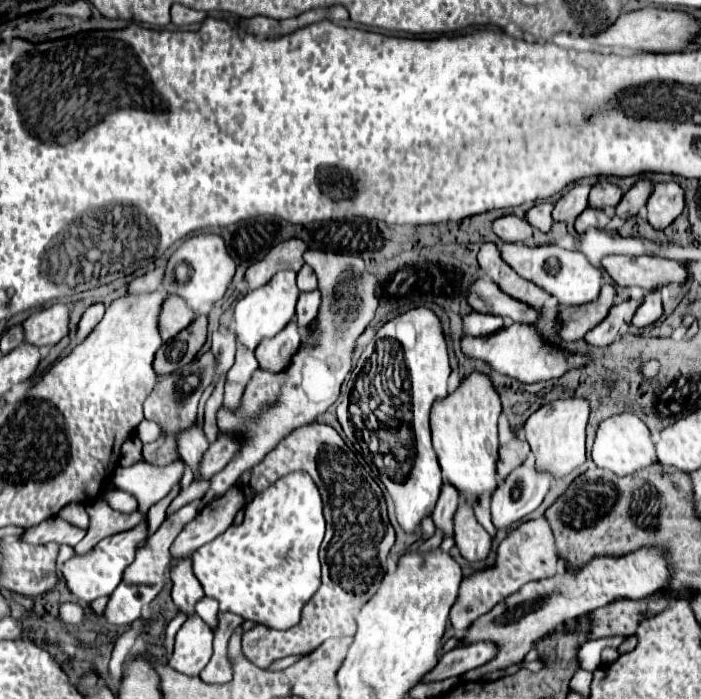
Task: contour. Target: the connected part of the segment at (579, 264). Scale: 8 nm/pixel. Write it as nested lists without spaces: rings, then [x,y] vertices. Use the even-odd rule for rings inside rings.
[[[522,242],[518,244],[504,244],[502,258],[526,280],[542,286],[552,296],[558,296],[558,302],[568,304],[586,304],[598,298],[602,288],[602,272],[600,268],[592,266],[588,258],[582,252],[566,250],[552,244],[542,246],[526,246]]]

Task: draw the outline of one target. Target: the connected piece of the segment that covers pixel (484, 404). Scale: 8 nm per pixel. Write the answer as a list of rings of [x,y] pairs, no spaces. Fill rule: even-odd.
[[[482,372],[468,374],[460,386],[432,406],[432,442],[438,454],[442,476],[452,482],[468,500],[480,498],[484,492],[496,490],[498,460],[498,416],[500,396],[492,380]]]

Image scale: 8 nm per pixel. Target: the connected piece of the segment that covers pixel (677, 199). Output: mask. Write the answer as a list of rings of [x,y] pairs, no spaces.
[[[676,182],[656,184],[652,196],[648,198],[648,222],[654,228],[666,228],[684,210],[684,190]]]

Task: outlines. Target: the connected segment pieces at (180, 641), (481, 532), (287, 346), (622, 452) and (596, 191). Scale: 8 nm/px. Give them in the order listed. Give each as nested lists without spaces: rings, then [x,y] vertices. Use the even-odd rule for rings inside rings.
[[[192,614],[176,634],[174,654],[170,666],[188,676],[198,676],[212,658],[212,630],[198,616]]]
[[[462,502],[456,510],[456,518],[452,520],[460,554],[470,562],[484,560],[490,552],[490,534],[478,524],[472,506],[468,502]]]
[[[294,320],[288,322],[288,326],[284,326],[284,330],[276,334],[276,338],[264,338],[264,342],[260,342],[260,346],[256,348],[260,368],[272,372],[284,370],[284,366],[288,366],[292,358],[292,352],[296,352],[298,346],[300,346],[300,332]]]
[[[630,412],[606,418],[596,430],[596,440],[592,444],[592,460],[598,468],[608,468],[618,476],[628,476],[644,466],[650,466],[654,460],[654,446],[650,440],[648,426],[636,414]]]
[[[600,182],[590,190],[590,206],[592,208],[614,208],[622,198],[622,190],[610,182]]]

